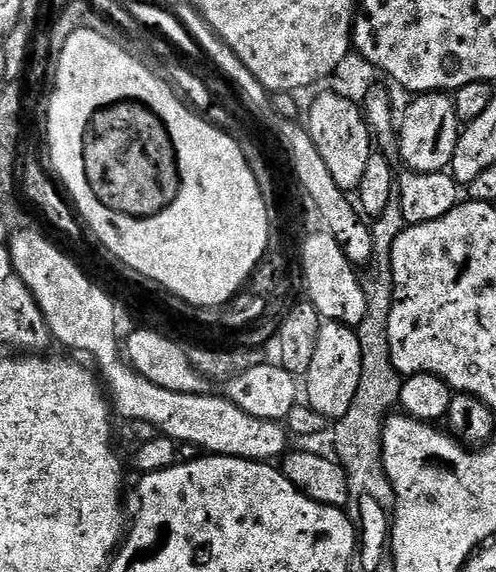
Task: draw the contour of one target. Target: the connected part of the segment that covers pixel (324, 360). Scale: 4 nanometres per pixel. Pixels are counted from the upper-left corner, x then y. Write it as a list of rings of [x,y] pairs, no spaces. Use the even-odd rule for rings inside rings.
[[[322,321],[319,328],[319,341],[315,343],[315,357],[311,368],[303,375],[303,394],[307,404],[319,412],[326,420],[336,420],[347,416],[351,400],[359,389],[359,376],[363,372],[363,352],[359,348],[359,336],[352,326],[338,322]]]

